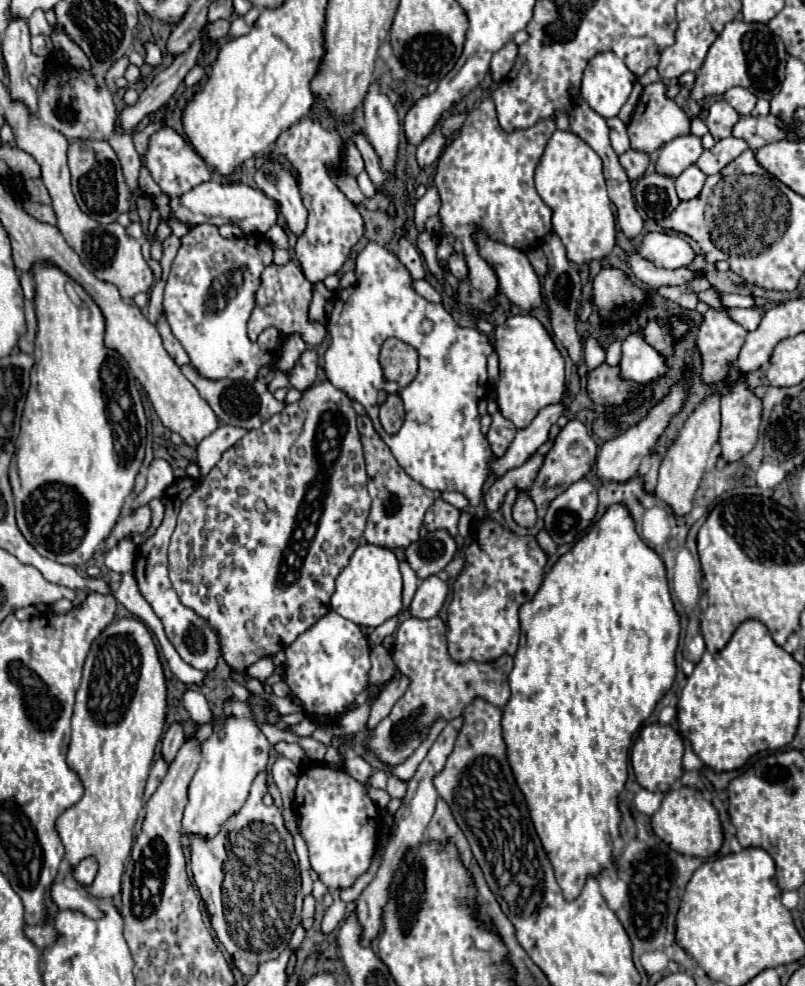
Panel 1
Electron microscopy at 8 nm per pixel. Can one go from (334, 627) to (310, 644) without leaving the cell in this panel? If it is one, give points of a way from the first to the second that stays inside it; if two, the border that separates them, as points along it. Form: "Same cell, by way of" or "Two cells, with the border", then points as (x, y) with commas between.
Same cell, by way of (322, 635)

